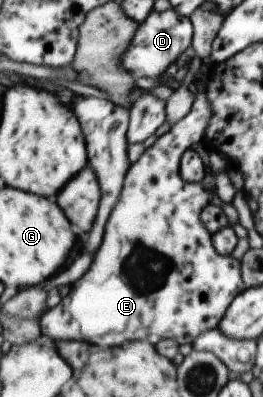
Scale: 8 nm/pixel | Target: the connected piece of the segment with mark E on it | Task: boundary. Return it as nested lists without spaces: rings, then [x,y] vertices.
[[[199,72],[195,75],[193,83],[197,89],[194,95],[194,104],[192,104],[192,112],[170,128],[170,131],[165,133],[163,136],[159,136],[158,140],[148,149],[145,149],[141,157],[134,163],[130,170],[128,171],[124,188],[122,189],[122,194],[118,204],[114,207],[114,212],[110,216],[106,228],[106,236],[102,243],[102,248],[99,248],[95,254],[94,264],[92,268],[88,270],[88,274],[74,284],[70,296],[66,295],[62,299],[62,304],[55,306],[46,312],[42,316],[42,330],[43,334],[48,338],[52,338],[58,342],[58,340],[86,340],[86,342],[92,342],[92,344],[98,344],[102,348],[112,348],[112,346],[120,346],[128,340],[150,340],[152,344],[158,344],[162,339],[174,339],[180,344],[189,344],[192,346],[195,340],[209,330],[219,328],[219,324],[223,321],[223,318],[227,314],[227,310],[230,308],[232,302],[235,298],[242,294],[246,289],[246,283],[243,279],[243,267],[242,262],[232,255],[221,255],[219,251],[216,250],[213,234],[204,226],[201,219],[201,214],[203,210],[207,208],[210,202],[210,194],[204,190],[204,186],[201,183],[189,183],[186,182],[182,175],[180,174],[181,162],[183,161],[184,153],[190,149],[192,144],[196,144],[198,141],[202,141],[204,138],[208,123],[212,118],[211,102],[209,101],[207,95],[207,86],[201,84],[201,77]]]

